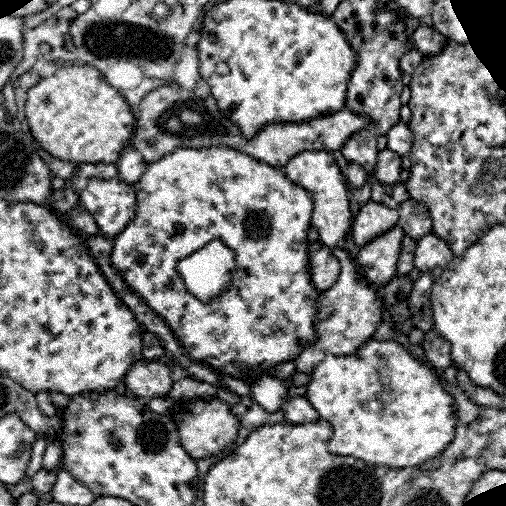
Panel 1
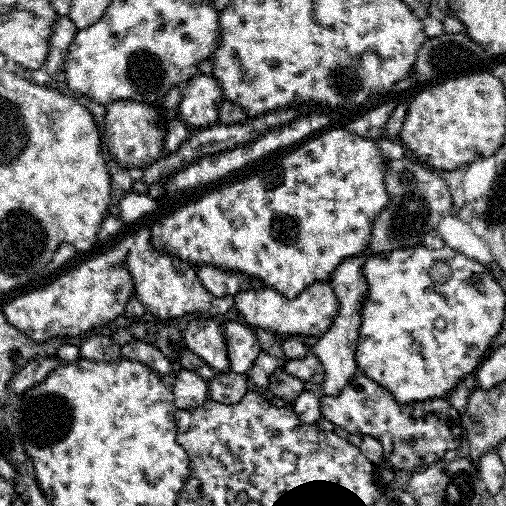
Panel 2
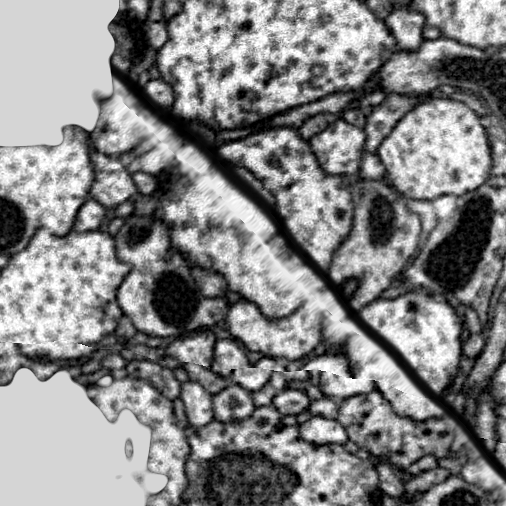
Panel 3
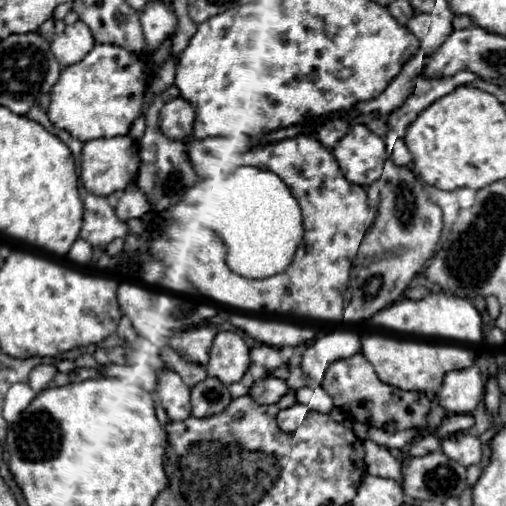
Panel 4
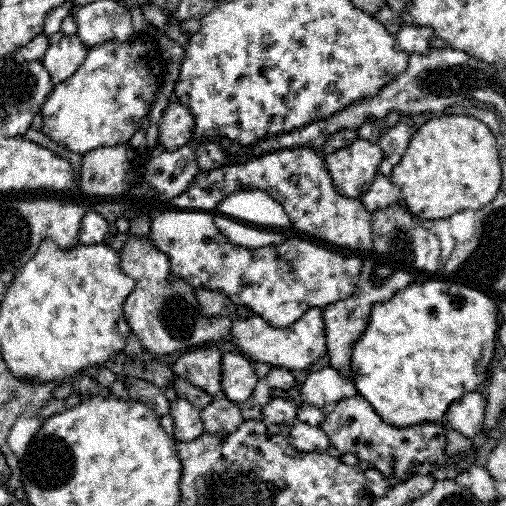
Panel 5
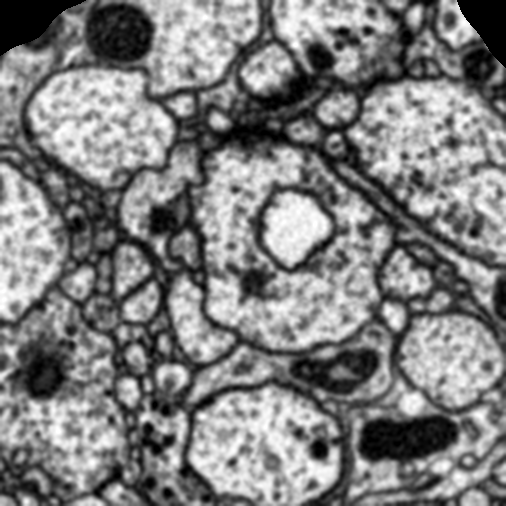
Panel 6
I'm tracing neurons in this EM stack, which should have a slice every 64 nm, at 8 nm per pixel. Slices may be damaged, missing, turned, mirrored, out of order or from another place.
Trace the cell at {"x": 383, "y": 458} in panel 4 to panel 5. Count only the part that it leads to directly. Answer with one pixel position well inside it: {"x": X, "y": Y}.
{"x": 379, "y": 486}

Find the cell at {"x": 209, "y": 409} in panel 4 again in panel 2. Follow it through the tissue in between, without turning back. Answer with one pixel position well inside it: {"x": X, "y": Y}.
{"x": 229, "y": 388}

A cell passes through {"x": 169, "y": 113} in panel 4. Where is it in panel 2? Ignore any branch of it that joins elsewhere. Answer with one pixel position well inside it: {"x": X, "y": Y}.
{"x": 201, "y": 103}

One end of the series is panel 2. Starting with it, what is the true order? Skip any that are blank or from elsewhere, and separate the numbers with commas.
2, 1, 6, 5, 3, 4

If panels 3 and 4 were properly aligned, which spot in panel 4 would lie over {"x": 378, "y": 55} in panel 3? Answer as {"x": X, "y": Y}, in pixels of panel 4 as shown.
{"x": 398, "y": 63}

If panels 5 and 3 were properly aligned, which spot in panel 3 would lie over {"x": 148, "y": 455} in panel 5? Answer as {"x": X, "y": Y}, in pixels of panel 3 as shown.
{"x": 158, "y": 439}

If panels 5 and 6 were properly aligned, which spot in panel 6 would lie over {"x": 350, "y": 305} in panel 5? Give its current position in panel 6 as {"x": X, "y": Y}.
{"x": 259, "y": 360}

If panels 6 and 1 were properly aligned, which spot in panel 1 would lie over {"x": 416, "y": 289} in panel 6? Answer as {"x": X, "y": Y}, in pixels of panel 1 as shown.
{"x": 99, "y": 188}

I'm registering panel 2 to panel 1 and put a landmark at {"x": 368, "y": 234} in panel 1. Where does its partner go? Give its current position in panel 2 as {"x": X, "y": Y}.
{"x": 232, "y": 335}

